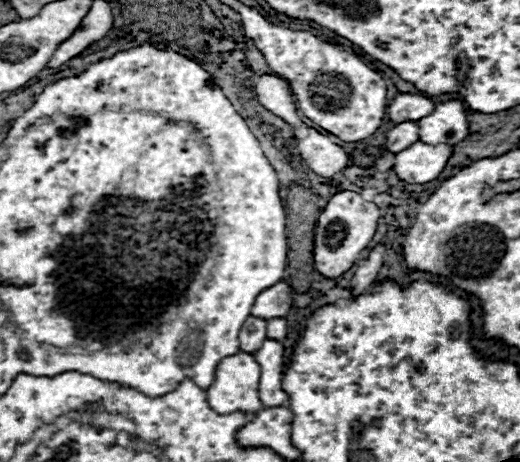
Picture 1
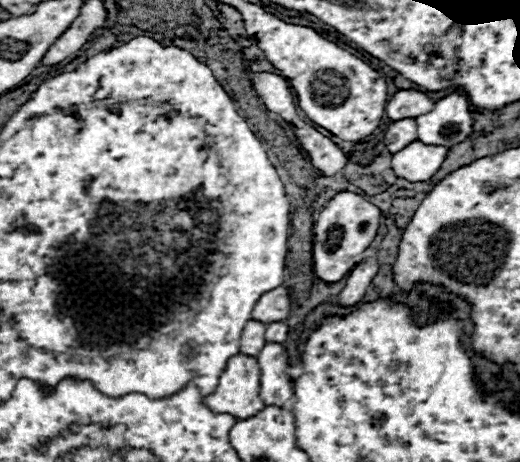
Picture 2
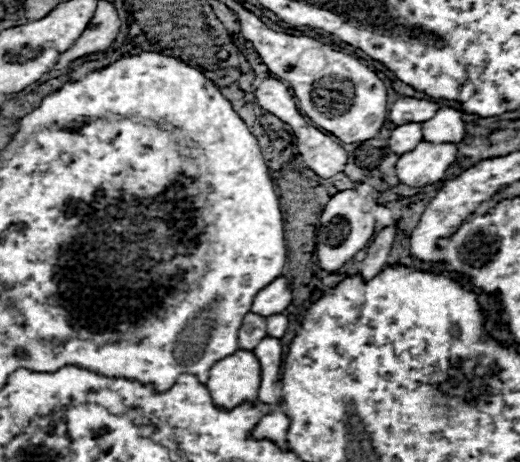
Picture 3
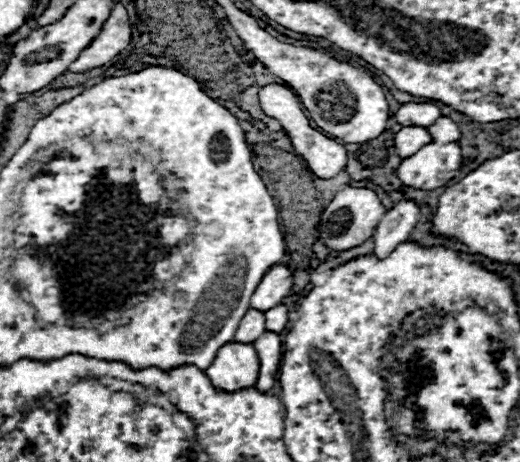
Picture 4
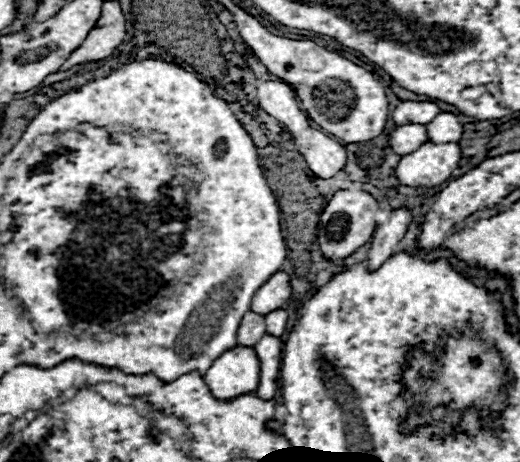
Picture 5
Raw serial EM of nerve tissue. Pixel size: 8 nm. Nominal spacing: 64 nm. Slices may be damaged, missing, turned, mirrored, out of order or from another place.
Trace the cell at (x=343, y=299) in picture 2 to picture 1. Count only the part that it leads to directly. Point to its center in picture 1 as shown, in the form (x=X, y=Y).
(x=365, y=275)

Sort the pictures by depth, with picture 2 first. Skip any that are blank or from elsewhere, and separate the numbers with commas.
2, 1, 3, 5, 4

